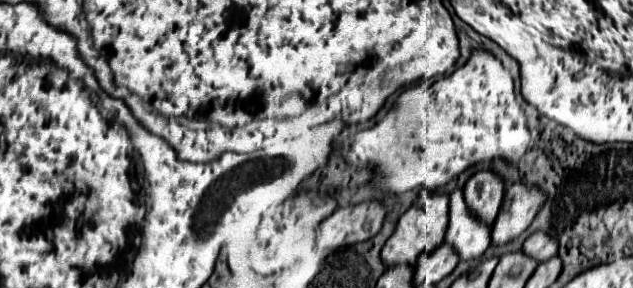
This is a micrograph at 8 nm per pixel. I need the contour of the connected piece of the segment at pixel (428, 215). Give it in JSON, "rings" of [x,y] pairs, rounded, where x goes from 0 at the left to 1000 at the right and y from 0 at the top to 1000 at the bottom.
{"rings":[[[667,656],[664,691],[632,753],[626,802],[619,809],[619,823],[610,837],[610,851],[603,858],[603,906],[610,927],[619,920],[657,920],[660,892],[670,872],[689,872],[698,837],[701,837],[701,802],[708,781],[708,677],[701,670],[682,670]]]}

